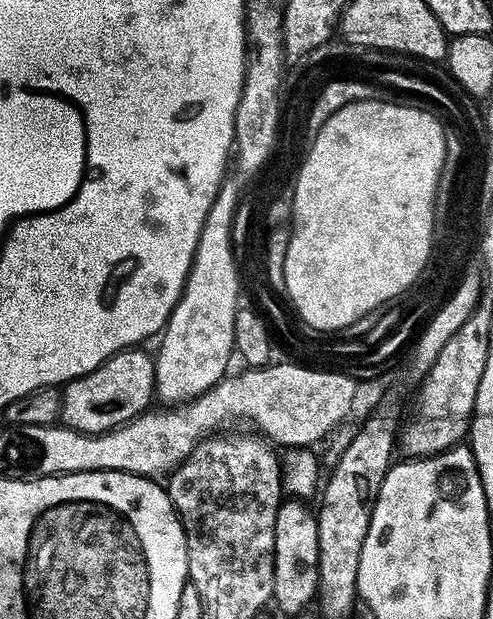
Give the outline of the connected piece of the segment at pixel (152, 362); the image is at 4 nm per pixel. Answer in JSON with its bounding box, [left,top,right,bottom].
[60,347,156,437]

